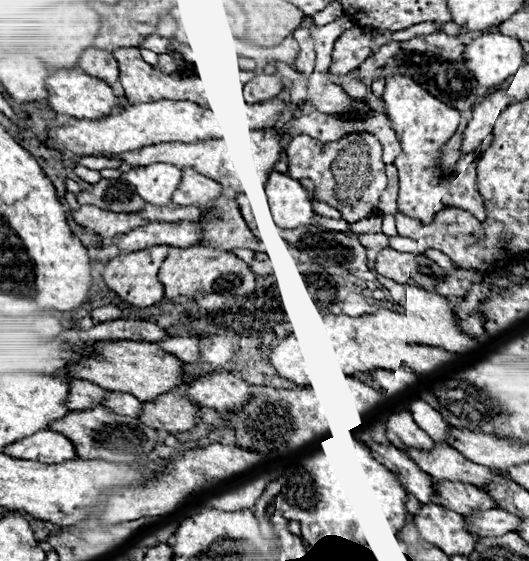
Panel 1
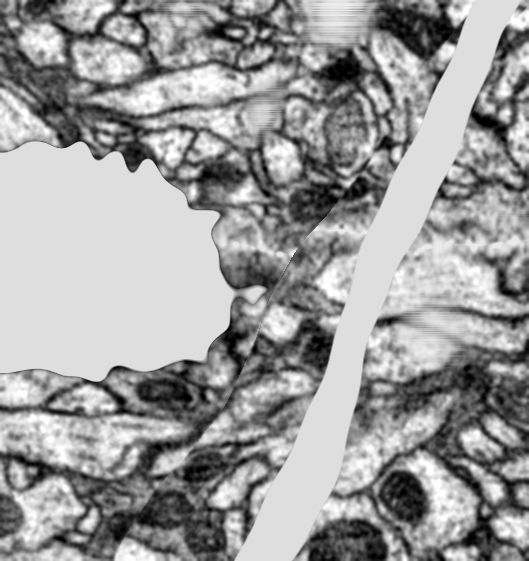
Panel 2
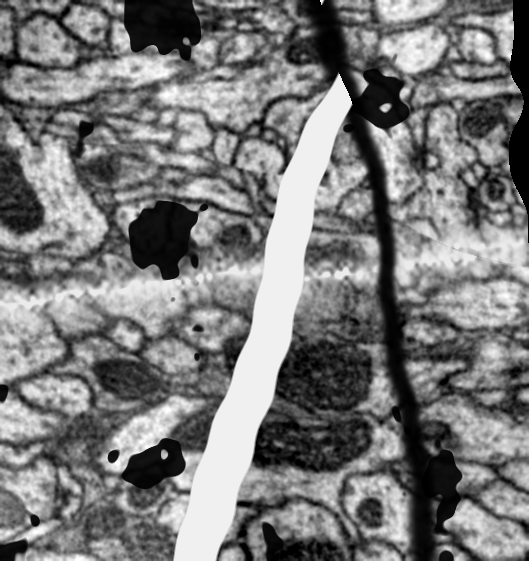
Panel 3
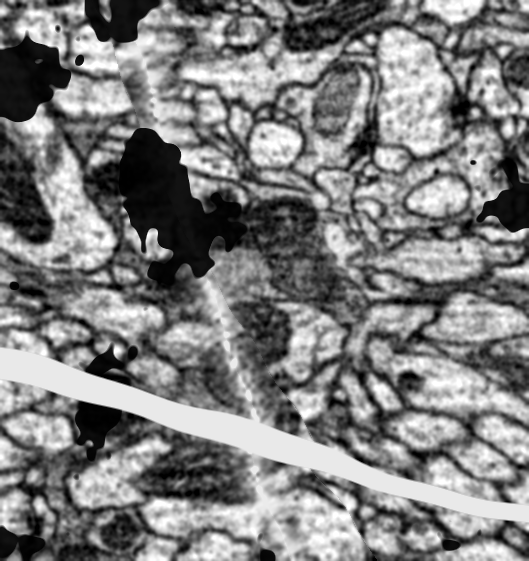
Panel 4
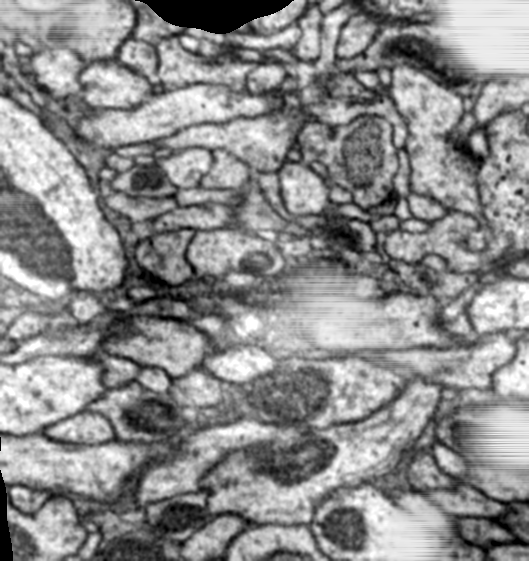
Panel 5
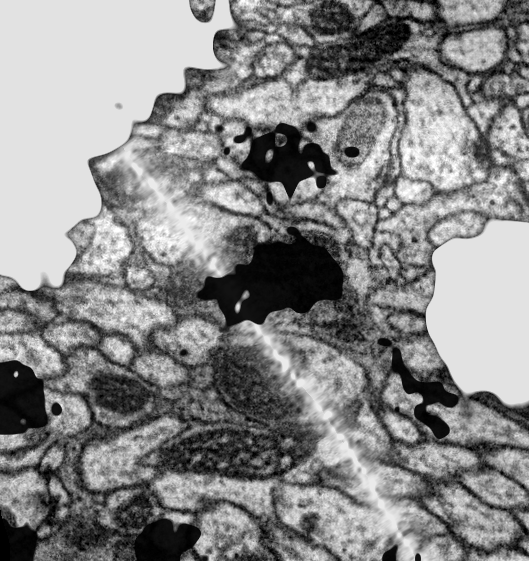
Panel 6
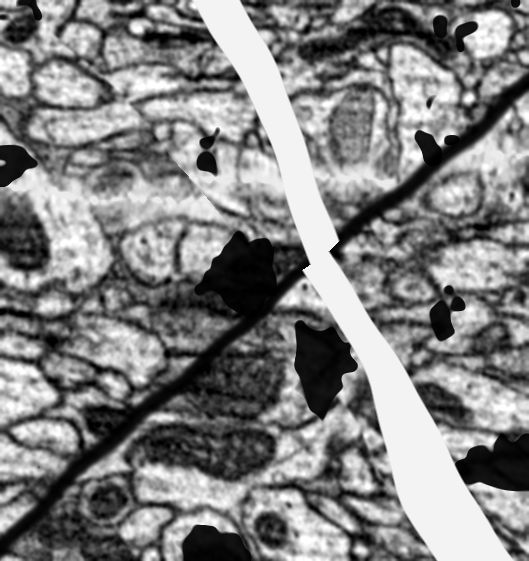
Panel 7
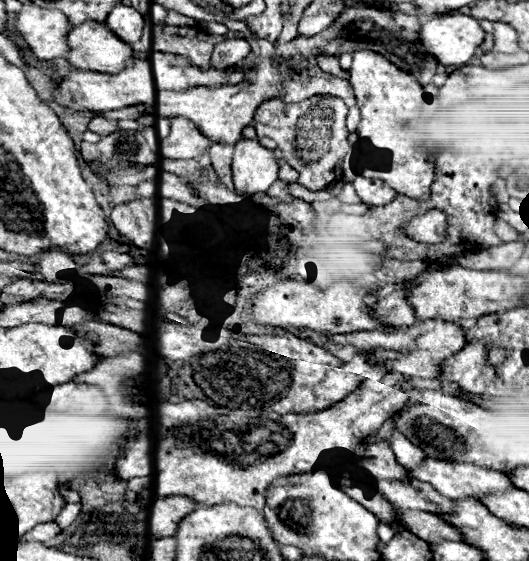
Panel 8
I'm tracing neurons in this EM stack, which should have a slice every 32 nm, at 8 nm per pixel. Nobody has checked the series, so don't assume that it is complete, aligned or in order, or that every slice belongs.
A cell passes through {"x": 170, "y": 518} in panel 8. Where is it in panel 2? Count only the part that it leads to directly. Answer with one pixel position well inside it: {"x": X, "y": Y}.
{"x": 231, "y": 492}

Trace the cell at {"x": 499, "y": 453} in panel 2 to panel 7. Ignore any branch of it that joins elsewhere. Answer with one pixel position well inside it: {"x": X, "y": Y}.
{"x": 355, "y": 477}

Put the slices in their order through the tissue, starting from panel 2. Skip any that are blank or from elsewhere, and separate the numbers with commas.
2, 1, 5, 8, 7, 3, 4, 6

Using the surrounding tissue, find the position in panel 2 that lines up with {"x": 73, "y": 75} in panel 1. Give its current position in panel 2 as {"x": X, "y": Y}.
{"x": 93, "y": 43}

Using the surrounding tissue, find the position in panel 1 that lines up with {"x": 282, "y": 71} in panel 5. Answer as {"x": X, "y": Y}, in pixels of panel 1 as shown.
{"x": 277, "y": 83}

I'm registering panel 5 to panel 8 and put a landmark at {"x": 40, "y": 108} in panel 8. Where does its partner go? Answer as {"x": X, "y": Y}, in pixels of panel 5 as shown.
{"x": 56, "y": 150}

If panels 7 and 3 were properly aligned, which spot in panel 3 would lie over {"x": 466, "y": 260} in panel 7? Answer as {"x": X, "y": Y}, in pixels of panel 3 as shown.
{"x": 488, "y": 300}

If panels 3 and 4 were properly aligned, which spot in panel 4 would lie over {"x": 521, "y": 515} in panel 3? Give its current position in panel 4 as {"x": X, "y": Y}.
{"x": 500, "y": 479}

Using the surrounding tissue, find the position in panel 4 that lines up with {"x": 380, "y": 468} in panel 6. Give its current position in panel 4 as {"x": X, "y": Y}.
{"x": 362, "y": 432}

